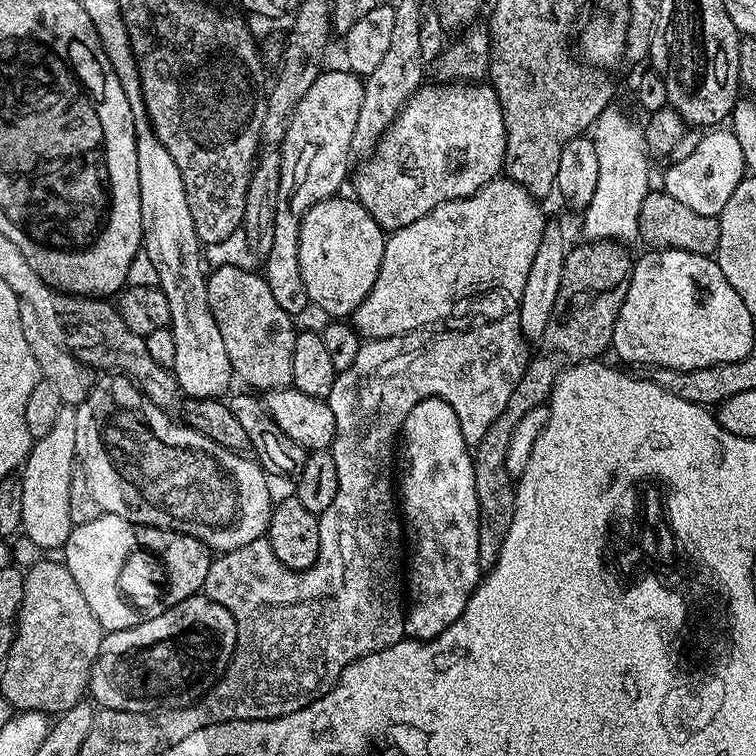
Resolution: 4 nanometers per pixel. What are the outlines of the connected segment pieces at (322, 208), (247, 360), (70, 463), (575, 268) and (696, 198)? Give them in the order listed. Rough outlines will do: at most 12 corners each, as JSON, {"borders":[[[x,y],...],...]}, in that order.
{"borders":[[[355,198],[300,219],[298,266],[328,318],[362,306],[385,229]],[[212,268],[208,305],[249,389],[289,387],[293,317],[259,271]],[[61,405],[20,477],[21,531],[40,549],[72,533],[77,412]],[[588,240],[564,260],[554,314],[505,409],[474,446],[478,554],[513,522],[506,453],[562,372],[612,344],[632,258]],[[731,130],[705,131],[663,191],[719,217],[746,175]]]}

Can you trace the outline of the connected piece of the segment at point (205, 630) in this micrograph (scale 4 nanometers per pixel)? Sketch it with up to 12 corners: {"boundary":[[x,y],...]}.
{"boundary":[[191,596],[105,632],[87,695],[159,712],[220,680],[226,607]]}

